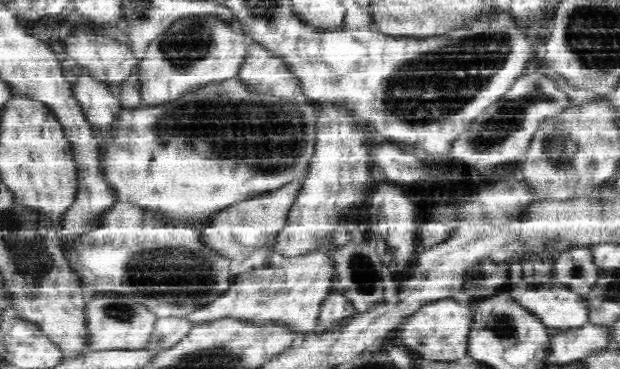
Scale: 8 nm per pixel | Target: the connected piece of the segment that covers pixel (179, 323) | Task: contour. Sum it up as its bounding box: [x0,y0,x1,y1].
[148,316,195,351]

